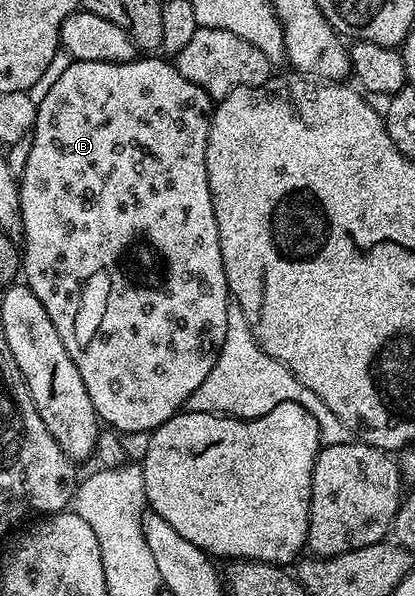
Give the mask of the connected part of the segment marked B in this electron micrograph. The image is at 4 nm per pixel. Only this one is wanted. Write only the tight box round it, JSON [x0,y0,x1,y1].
[18,56,229,434]

